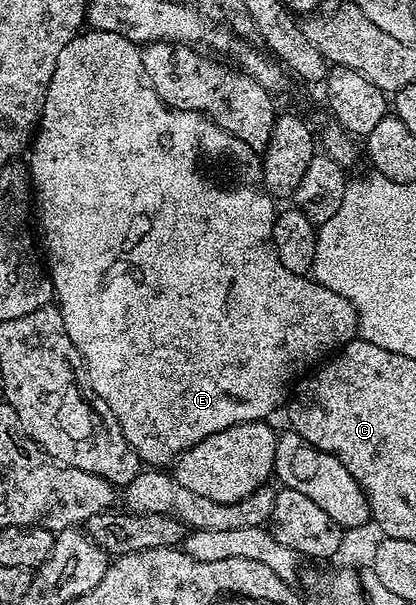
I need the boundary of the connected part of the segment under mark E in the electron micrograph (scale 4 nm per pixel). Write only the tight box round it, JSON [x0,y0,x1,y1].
[26,30,358,466]

